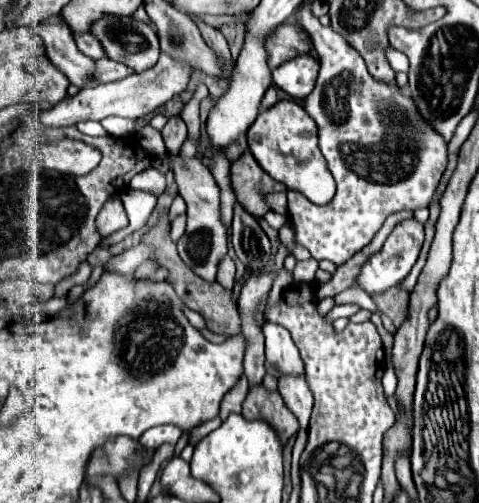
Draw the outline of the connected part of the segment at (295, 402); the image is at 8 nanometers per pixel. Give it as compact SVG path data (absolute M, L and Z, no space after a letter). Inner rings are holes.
M280 377L278 381L278 393L284 399L284 405L292 409L296 415L300 429L308 429L308 419L312 411L312 393L306 385L306 377Z

